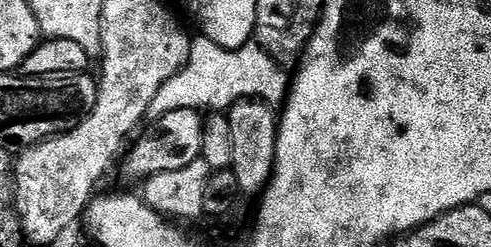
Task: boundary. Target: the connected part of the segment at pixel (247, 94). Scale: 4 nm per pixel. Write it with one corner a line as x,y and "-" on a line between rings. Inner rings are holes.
198,38
191,43
186,64
156,90
156,96
146,111
146,120
159,120
164,118
164,114
172,114
172,110
181,108
228,110
237,100
261,100
264,104
278,106
287,95
287,73
257,42
228,50
224,46
216,46
216,42

